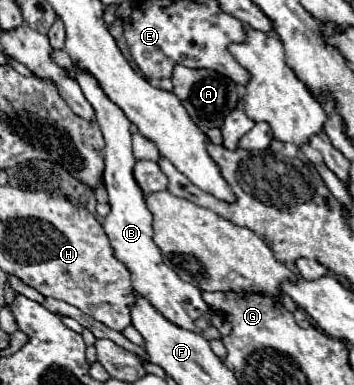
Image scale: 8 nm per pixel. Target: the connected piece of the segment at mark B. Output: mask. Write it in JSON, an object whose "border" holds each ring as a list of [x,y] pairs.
{"border":[[[76,70],[76,80],[86,100],[94,108],[96,124],[100,126],[106,142],[104,182],[110,194],[110,214],[104,218],[104,232],[114,250],[114,258],[128,268],[132,286],[136,286],[136,290],[140,290],[140,294],[144,294],[156,306],[156,310],[160,310],[170,322],[176,322],[176,326],[192,332],[200,332],[196,330],[194,320],[208,310],[208,304],[202,300],[200,290],[196,286],[182,282],[178,274],[164,264],[160,248],[154,244],[152,237],[153,215],[146,208],[140,190],[136,190],[136,182],[132,182],[132,162],[136,160],[132,156],[132,144],[130,144],[130,122],[128,118],[124,118],[124,112],[114,102],[108,102],[108,98],[104,98],[104,92],[100,90],[100,86],[96,86],[96,82],[92,82],[92,78],[88,78],[88,74],[80,74]]]}

